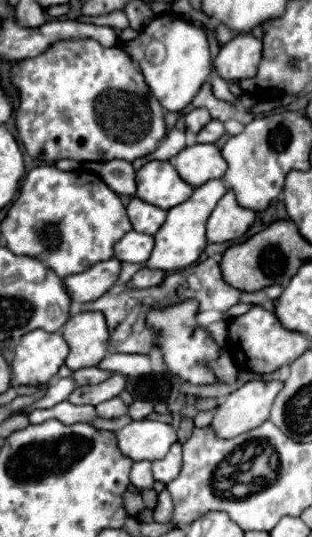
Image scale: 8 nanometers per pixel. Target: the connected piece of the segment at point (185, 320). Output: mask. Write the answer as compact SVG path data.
M183 301L161 311L151 309L147 313L147 323L159 331L157 347L161 349L163 359L173 375L195 385L213 385L219 383L219 379L215 379L215 373L207 365L219 357L221 349L203 327L195 325L195 315L197 315L197 301Z

